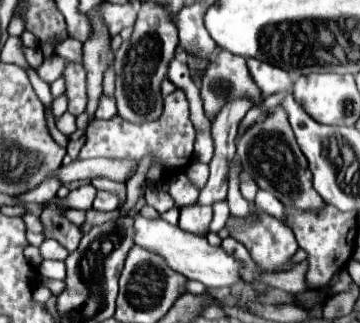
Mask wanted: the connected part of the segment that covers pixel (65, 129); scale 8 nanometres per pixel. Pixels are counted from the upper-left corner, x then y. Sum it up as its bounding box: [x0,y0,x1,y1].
[56,113,76,135]

